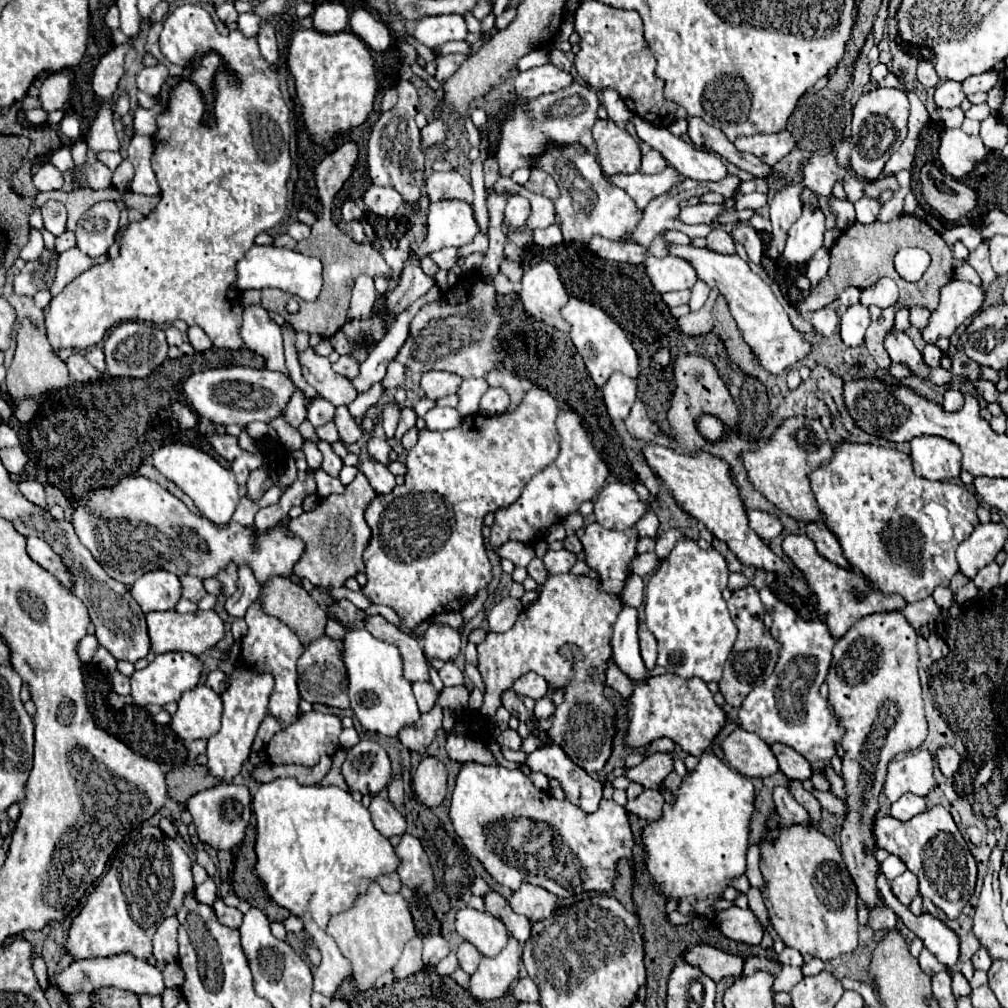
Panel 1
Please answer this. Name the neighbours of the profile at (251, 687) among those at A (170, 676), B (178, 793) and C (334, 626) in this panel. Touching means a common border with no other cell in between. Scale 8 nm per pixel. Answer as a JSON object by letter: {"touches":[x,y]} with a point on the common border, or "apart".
{"A":"apart","B":{"touches":[211,774]},"C":"apart"}

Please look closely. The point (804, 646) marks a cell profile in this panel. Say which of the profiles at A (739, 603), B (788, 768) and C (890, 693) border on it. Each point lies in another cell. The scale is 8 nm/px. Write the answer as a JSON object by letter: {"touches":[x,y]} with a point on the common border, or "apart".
{"A":{"touches":[772,669]},"B":{"touches":[796,752]},"C":{"touches":[836,720]}}

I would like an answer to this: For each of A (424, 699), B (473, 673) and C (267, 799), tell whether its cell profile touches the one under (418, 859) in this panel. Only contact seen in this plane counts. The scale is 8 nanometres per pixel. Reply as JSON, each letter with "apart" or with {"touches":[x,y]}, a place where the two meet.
{"A":"apart","B":"apart","C":{"touches":[398,859]}}

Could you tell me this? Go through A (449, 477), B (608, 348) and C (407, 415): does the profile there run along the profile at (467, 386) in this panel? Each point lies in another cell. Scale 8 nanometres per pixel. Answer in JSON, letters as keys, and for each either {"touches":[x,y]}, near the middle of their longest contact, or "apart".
{"A":{"touches":[471,414]},"B":"apart","C":"apart"}

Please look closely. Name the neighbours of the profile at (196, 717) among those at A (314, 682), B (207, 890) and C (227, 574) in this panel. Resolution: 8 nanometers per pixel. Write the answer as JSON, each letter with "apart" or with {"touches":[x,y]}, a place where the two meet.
{"A":"apart","B":"apart","C":"apart"}

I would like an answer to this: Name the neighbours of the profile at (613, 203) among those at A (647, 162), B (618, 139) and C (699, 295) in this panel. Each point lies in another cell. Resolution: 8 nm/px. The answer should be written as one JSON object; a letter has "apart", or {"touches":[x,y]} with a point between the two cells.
{"A":"apart","B":{"touches":[600,167]},"C":"apart"}

